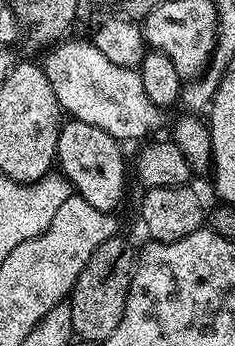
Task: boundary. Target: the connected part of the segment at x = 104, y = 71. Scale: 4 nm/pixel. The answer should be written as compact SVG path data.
M70 39L55 43L46 60L41 61L63 113L104 130L104 134L112 134L120 142L138 140L161 126L163 109L157 108L144 94L144 82L140 82L140 74L135 69L116 66L89 39Z

